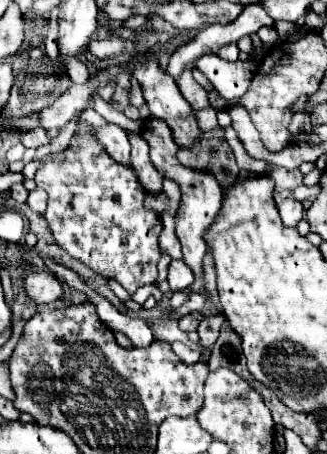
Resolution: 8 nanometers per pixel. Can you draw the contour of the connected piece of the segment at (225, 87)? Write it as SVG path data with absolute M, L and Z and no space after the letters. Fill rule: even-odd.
M205 55L197 61L197 69L213 83L213 87L229 101L239 99L253 79L257 65L251 61L225 61L217 55Z

